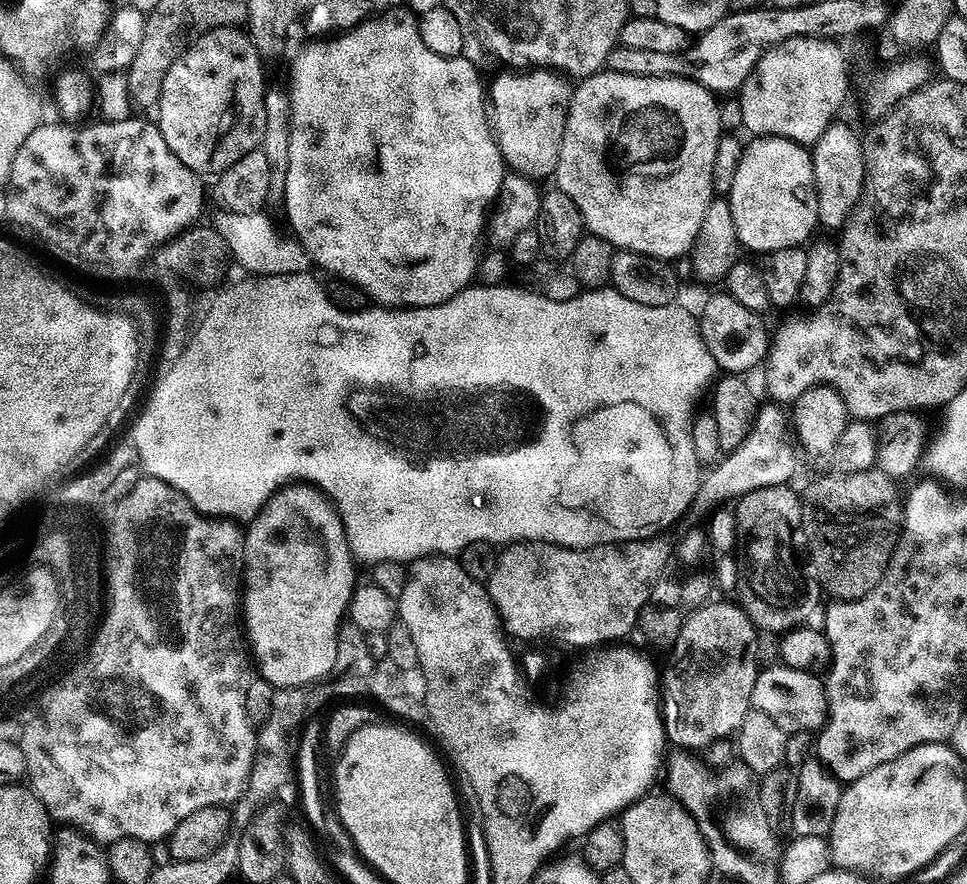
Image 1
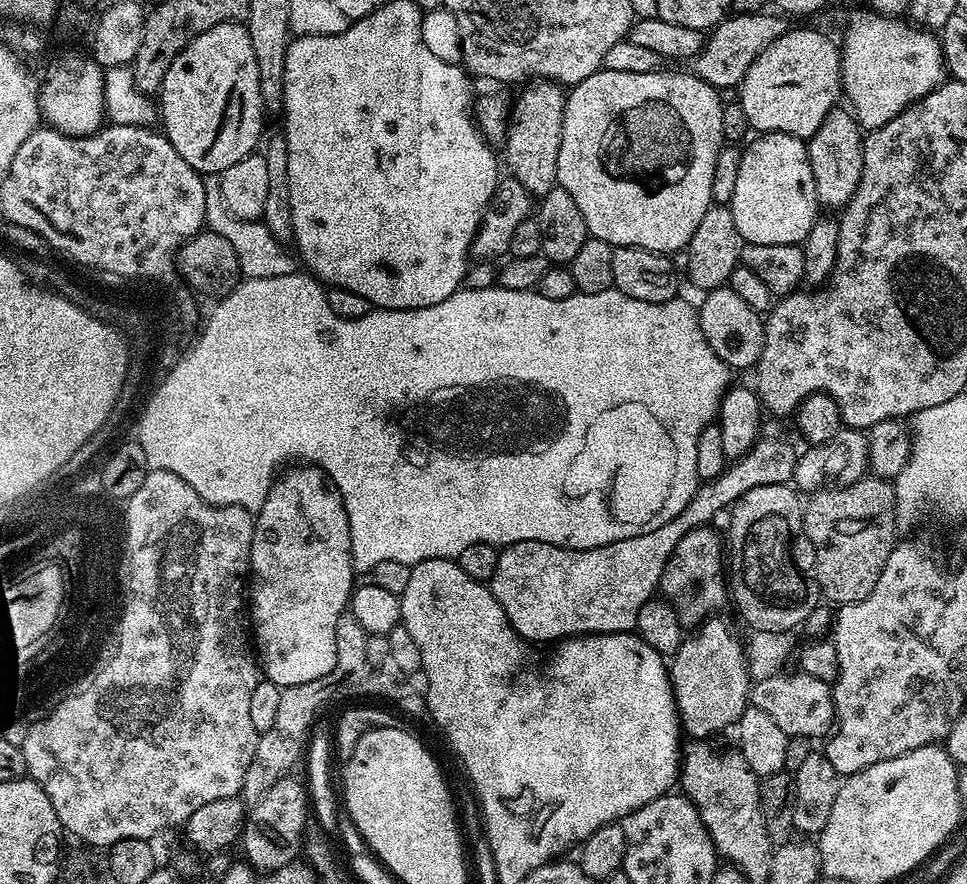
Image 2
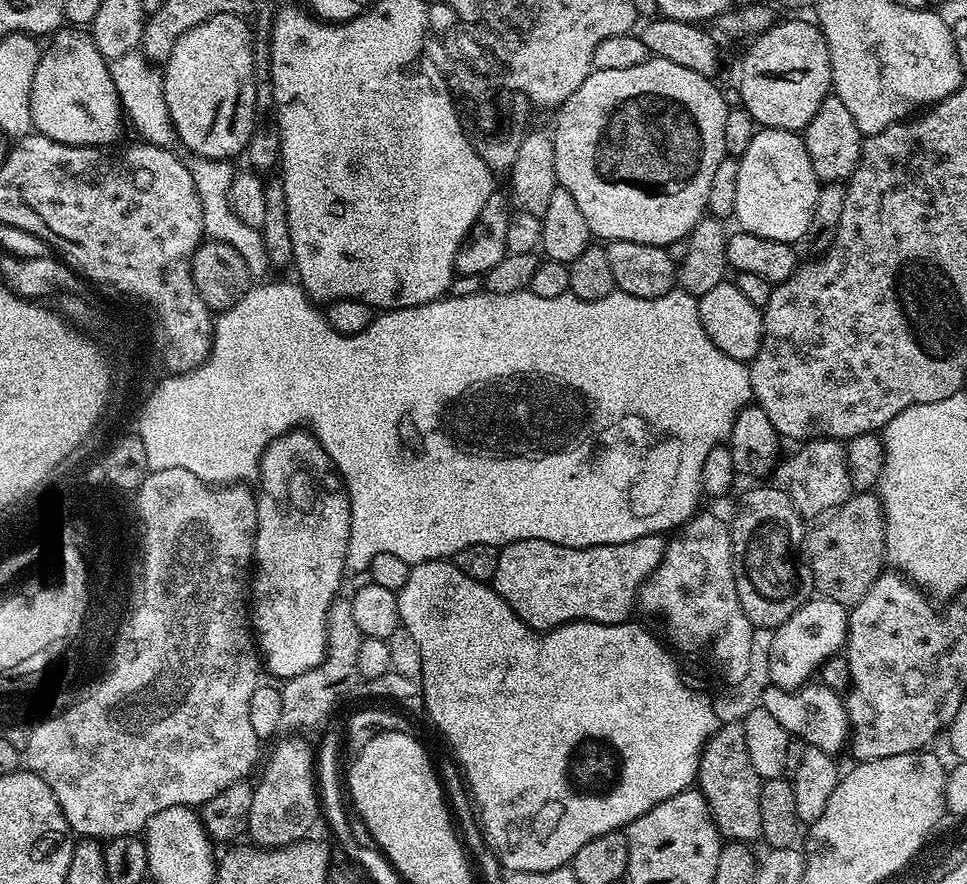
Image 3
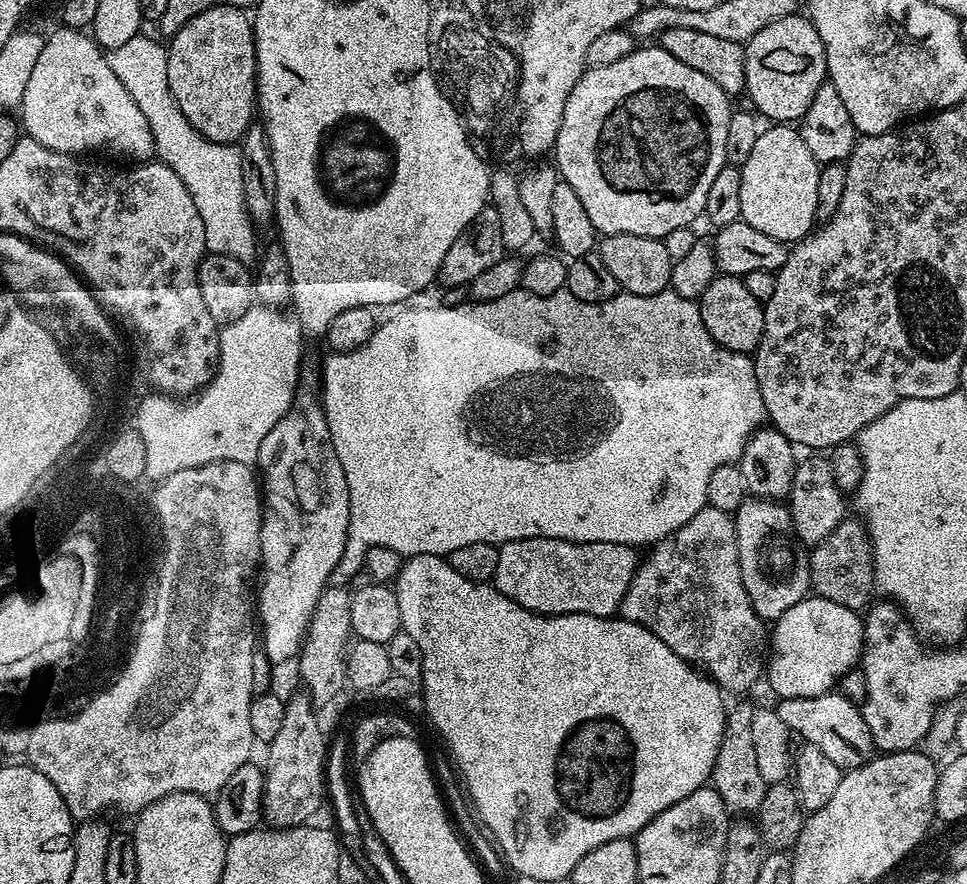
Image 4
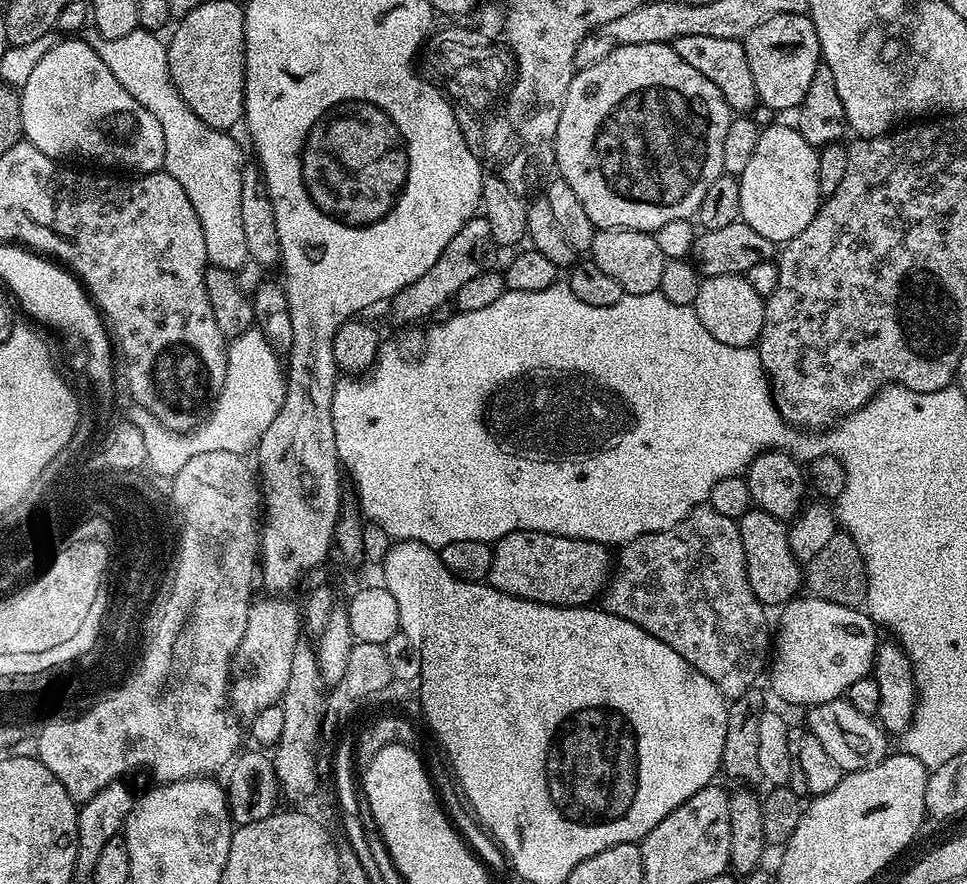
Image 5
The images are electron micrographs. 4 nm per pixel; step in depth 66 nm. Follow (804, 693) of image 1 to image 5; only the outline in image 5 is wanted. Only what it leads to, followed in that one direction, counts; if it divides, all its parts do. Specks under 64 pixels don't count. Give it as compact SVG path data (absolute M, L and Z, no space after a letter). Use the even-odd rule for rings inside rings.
M841 698L814 704L807 709L807 712L807 735L818 738L818 742L822 742L826 754L830 754L830 758L834 758L841 773L866 770L870 766L882 762L890 754L889 733L885 732L873 717L854 710L854 706L850 706L848 699Z

